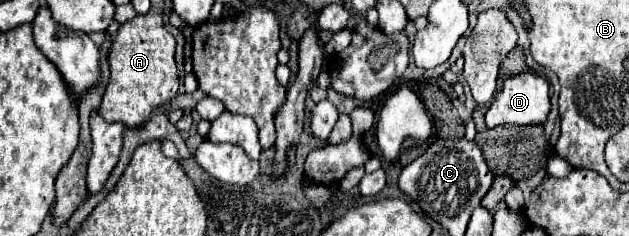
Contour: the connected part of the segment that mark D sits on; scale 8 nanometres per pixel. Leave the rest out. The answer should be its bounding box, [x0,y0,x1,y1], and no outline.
[485,71,551,127]

